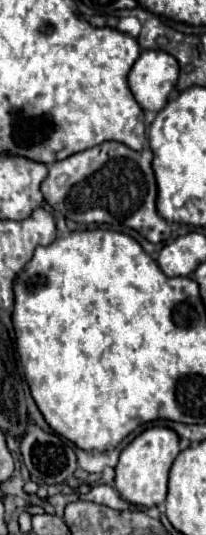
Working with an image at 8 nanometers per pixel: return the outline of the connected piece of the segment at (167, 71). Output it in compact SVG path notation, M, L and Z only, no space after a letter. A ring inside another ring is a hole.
M143 50L129 72L129 88L143 110L159 112L179 76L177 60L161 50Z

